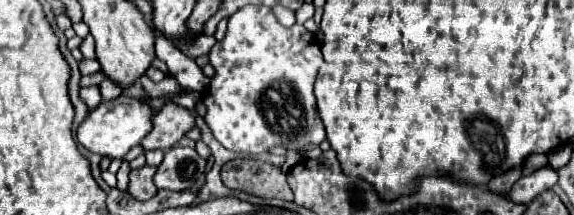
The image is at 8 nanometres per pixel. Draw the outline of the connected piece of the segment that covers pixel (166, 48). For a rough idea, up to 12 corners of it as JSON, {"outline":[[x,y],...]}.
{"outline":[[157,39],[155,54],[181,86],[207,90],[211,80],[171,40]]}

